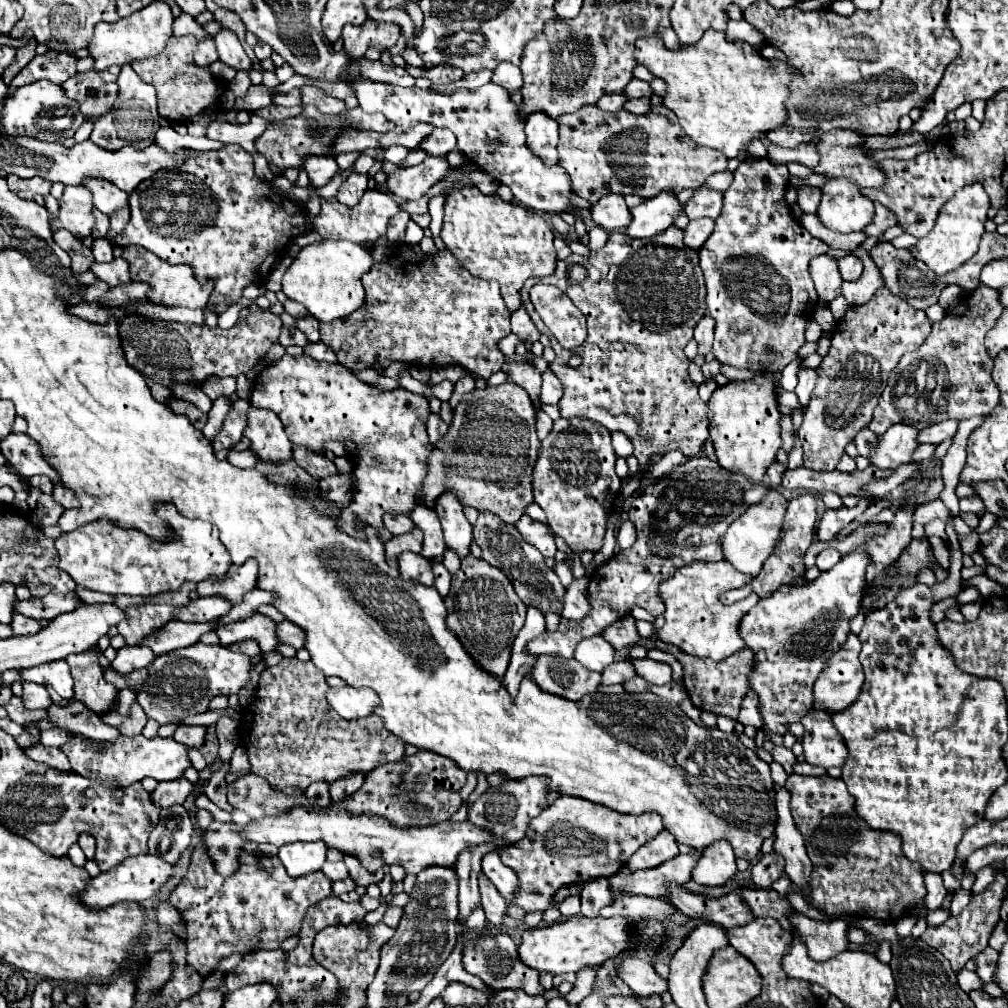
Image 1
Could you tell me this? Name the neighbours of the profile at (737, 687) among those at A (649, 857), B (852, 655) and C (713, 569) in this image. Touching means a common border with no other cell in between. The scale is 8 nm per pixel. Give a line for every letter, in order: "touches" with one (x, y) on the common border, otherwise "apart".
A: apart
B: apart
C: touches (698, 655)

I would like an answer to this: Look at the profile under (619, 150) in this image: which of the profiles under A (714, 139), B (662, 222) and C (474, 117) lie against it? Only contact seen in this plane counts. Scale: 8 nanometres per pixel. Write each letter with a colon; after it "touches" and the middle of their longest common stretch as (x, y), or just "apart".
A: touches (683, 129)
B: touches (661, 190)
C: touches (568, 175)

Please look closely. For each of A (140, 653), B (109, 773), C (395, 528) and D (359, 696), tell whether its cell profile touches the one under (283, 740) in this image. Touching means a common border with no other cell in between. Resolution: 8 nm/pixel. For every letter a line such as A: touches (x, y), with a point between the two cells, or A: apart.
A: apart
B: apart
C: apart
D: touches (341, 715)

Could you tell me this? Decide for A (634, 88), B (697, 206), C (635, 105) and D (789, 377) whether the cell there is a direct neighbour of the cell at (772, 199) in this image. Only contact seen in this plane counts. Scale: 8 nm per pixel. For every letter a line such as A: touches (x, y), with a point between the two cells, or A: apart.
A: apart
B: touches (721, 207)
C: apart
D: touches (788, 363)

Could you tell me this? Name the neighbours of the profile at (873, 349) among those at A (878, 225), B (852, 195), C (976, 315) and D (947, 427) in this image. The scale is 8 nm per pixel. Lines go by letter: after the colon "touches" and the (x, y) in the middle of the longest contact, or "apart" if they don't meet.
A: apart
B: apart
C: touches (893, 370)
D: apart

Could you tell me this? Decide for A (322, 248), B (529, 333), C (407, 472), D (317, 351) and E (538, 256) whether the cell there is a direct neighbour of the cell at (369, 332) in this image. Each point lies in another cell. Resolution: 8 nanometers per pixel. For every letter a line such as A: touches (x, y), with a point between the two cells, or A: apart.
A: touches (363, 301)
B: touches (509, 323)
C: touches (346, 367)
D: touches (331, 348)
E: touches (490, 279)

